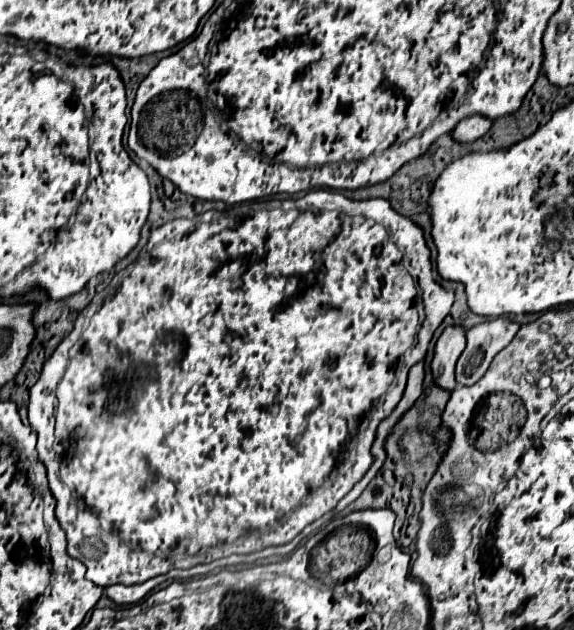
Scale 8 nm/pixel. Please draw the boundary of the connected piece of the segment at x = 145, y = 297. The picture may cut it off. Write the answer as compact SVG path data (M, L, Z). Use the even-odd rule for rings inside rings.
M315 188L289 201L253 201L225 211L209 210L191 219L173 219L153 229L131 273L105 297L93 316L85 317L84 311L78 315L72 332L45 361L39 381L29 391L28 420L37 434L38 459L47 467L49 489L57 499L57 519L67 533L67 553L87 567L87 579L99 587L117 583L135 585L163 575L171 567L189 569L233 553L245 555L271 545L283 545L303 531L303 527L331 511L373 465L371 445L377 425L395 409L409 369L425 357L433 331L453 305L453 293L433 281L430 255L423 231L407 217L395 213L389 201L355 201L328 188ZM417 297L421 297L425 312L419 335ZM56 387L59 411L53 416Z

